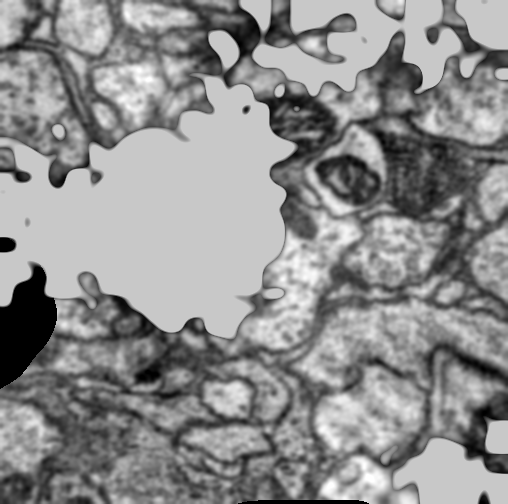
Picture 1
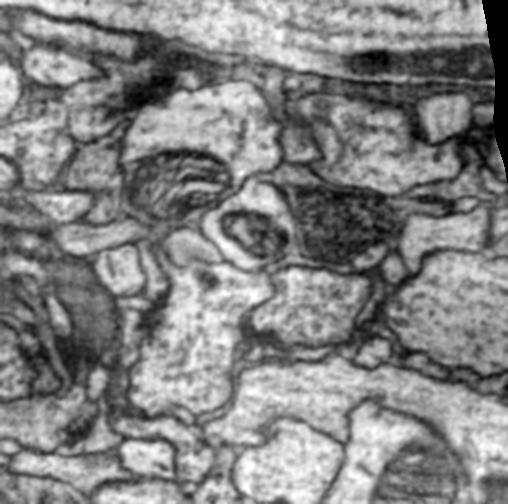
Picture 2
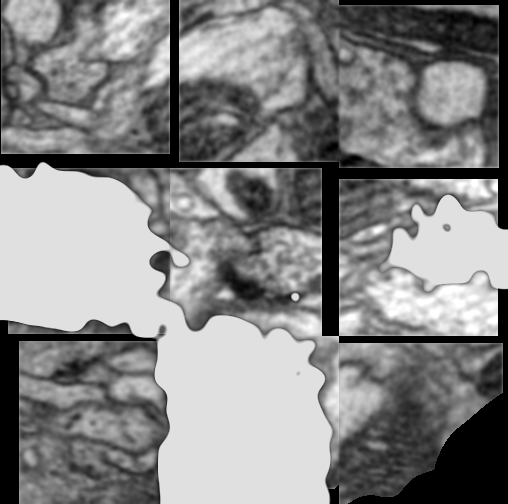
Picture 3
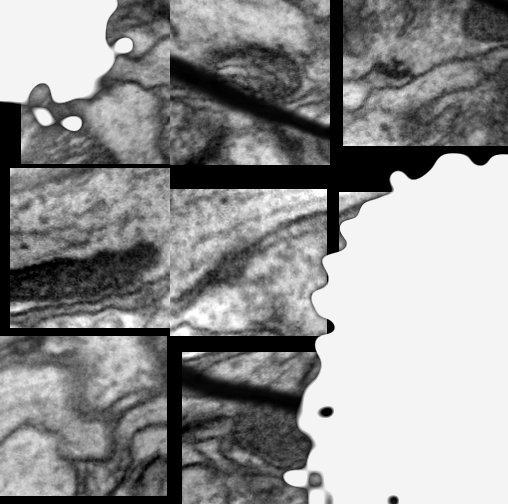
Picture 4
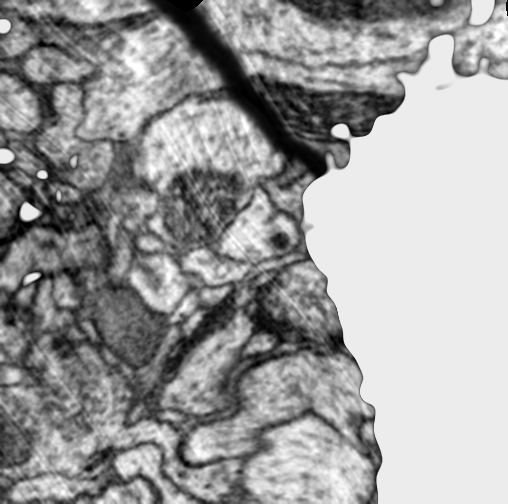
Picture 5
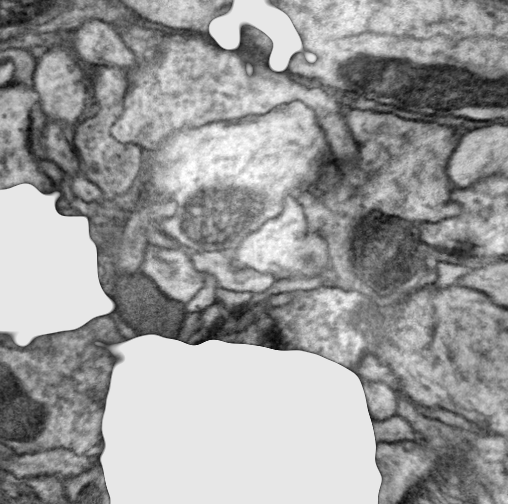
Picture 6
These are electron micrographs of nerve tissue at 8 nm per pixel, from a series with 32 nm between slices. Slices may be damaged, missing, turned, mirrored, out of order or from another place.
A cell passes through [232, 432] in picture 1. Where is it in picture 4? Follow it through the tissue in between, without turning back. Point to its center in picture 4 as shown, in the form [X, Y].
[359, 132]

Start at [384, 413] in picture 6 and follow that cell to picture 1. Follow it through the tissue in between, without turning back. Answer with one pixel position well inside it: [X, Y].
[450, 294]

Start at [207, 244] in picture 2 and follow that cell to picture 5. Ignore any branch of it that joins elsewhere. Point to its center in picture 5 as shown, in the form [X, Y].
[218, 273]

